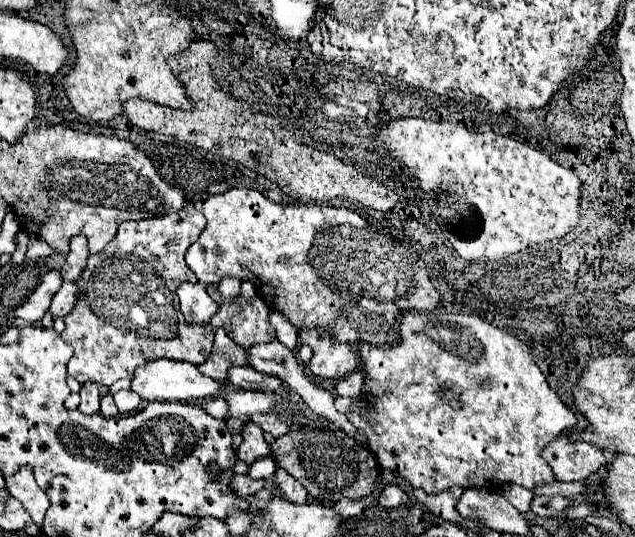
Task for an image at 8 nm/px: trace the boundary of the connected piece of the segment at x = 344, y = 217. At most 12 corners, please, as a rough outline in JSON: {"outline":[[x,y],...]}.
{"outline":[[202,206],[204,284],[252,282],[300,332],[394,342],[434,310],[392,210]]}

